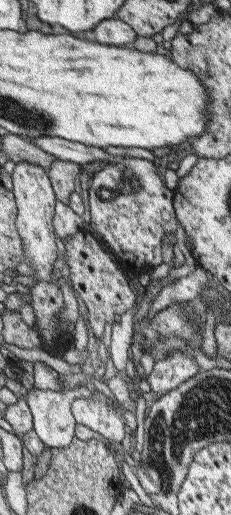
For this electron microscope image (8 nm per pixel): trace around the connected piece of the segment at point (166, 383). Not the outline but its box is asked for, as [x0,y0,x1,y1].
[146,350,199,396]

